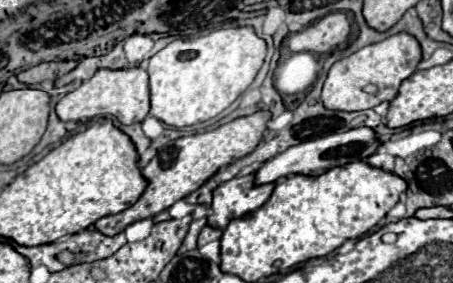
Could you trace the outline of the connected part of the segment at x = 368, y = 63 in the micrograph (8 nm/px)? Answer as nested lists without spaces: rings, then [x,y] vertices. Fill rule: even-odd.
[[[398,33],[380,43],[362,47],[360,51],[336,61],[330,67],[322,87],[322,103],[326,109],[332,111],[362,111],[362,109],[372,109],[382,101],[392,101],[398,93],[400,83],[416,71],[420,59],[422,59],[420,45],[408,33]],[[368,85],[376,85],[378,91],[366,93]]]

